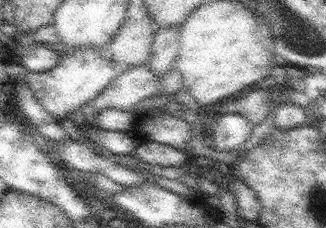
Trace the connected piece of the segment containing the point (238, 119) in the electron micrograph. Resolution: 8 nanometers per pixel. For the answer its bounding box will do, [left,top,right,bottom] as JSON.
[213,113,254,152]

